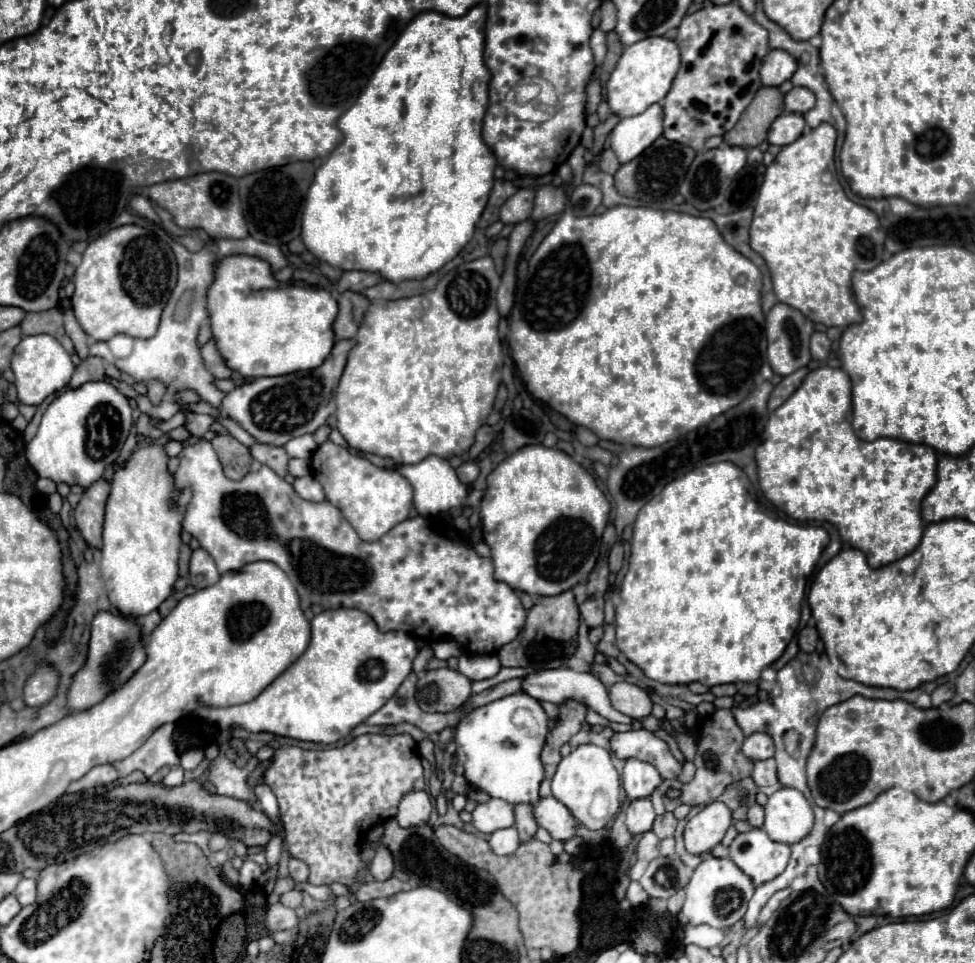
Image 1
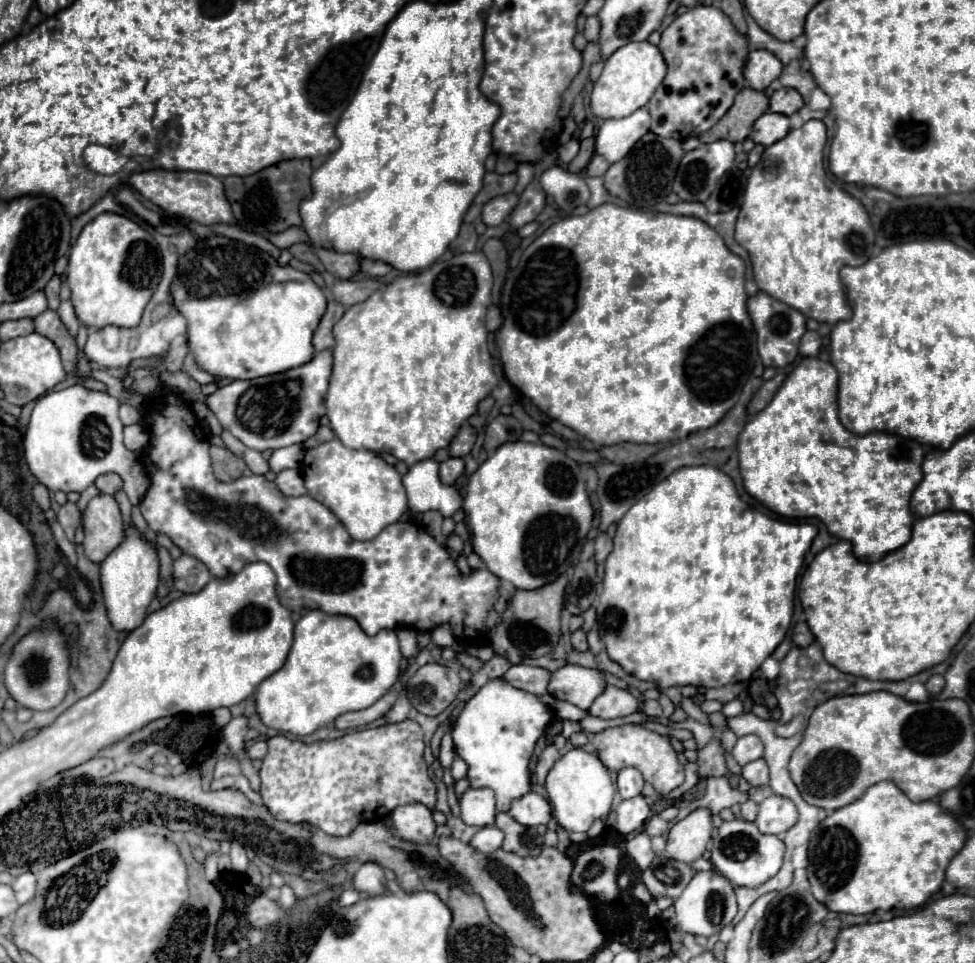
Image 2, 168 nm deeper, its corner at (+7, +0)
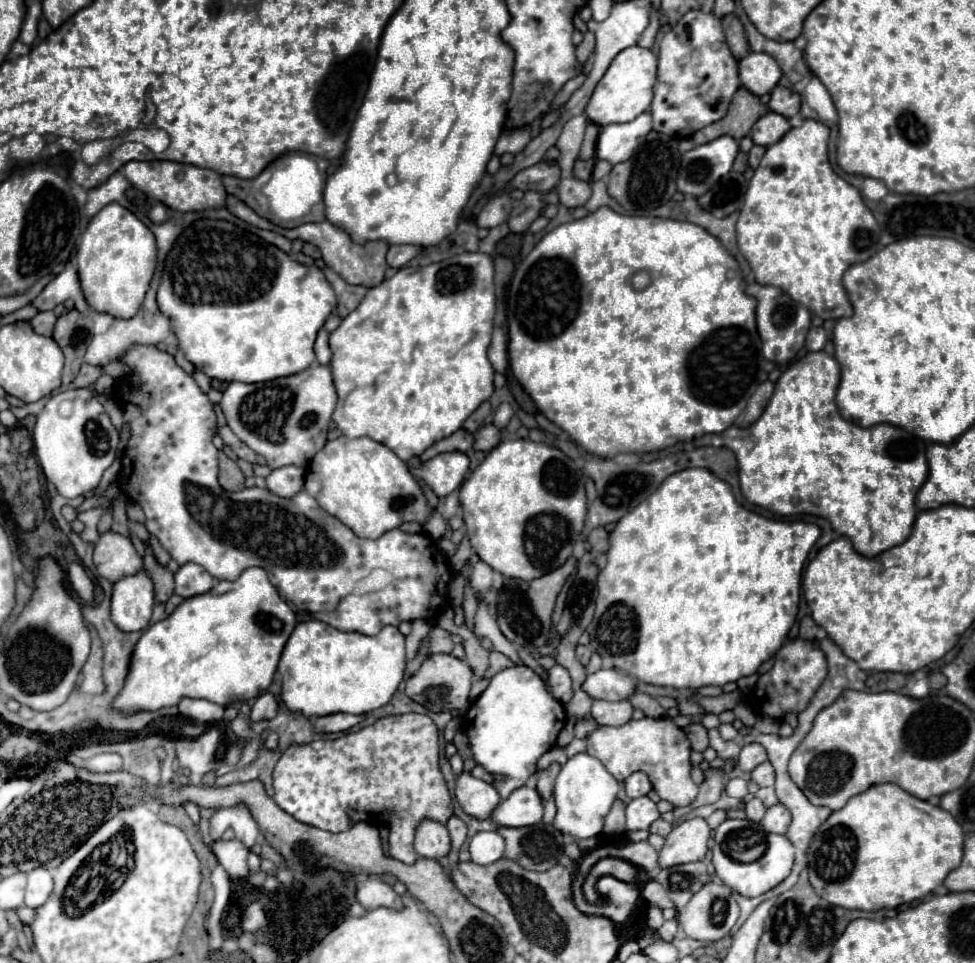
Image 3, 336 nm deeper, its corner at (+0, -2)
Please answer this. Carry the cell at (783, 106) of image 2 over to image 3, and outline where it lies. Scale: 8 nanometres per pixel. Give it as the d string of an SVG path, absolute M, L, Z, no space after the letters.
M775 86L771 92L771 100L769 100L769 108L785 118L791 118L799 112L801 108L801 96L785 86Z

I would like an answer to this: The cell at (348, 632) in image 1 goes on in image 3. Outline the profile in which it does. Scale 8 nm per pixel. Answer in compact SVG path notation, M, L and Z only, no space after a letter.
M309 620L297 624L293 630L277 674L281 676L281 700L291 714L301 714L307 720L347 712L347 714L367 714L377 710L393 698L405 672L405 636L395 626L385 626L377 636L365 636L359 632L341 632L319 620Z

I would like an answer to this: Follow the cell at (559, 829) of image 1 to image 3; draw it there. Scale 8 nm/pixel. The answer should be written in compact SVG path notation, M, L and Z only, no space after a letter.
M521 786L493 810L491 818L501 826L539 824L543 818L543 800L535 788Z

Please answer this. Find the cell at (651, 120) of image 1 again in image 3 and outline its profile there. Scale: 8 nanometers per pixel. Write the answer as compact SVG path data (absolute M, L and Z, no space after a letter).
M643 112L627 124L607 124L597 138L597 158L619 164L631 158L639 140L651 132L651 114Z

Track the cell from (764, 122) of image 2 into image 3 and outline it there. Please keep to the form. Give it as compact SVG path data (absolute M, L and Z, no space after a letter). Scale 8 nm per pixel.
M767 112L765 116L761 116L755 122L755 126L751 130L751 138L759 146L771 146L771 144L779 142L779 138L783 138L783 134L787 134L787 130L791 130L787 118L783 118L781 114L775 114L775 112Z

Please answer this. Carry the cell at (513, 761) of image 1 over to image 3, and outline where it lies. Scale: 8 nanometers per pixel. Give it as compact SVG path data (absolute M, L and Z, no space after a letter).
M511 666L497 672L485 692L471 704L465 714L465 730L477 764L481 764L495 780L493 786L503 800L535 774L539 756L555 746L557 734L567 722L565 708L555 700L543 680L527 666Z

